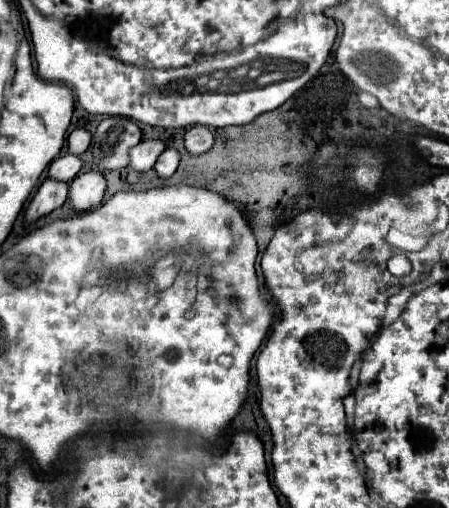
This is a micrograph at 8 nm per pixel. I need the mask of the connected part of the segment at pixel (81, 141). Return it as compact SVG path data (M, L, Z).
M75 128L75 130L69 134L67 142L69 142L69 152L81 156L81 154L89 148L89 144L91 144L91 134L89 134L89 130L85 130L85 128Z

